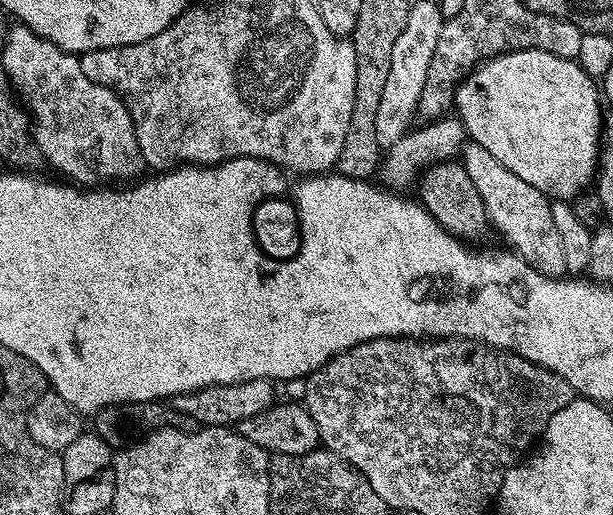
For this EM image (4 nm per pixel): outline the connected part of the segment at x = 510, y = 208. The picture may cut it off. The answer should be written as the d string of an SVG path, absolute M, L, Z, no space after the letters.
M468 142L461 152L461 162L477 193L481 193L490 226L494 230L496 227L512 243L508 244L515 254L520 255L542 275L566 276L568 269L565 265L565 252L561 237L553 225L552 200L533 189L533 185L521 181L517 173L509 173L509 169L505 169L505 165L501 165L501 161L497 161L489 149L481 149L481 145Z

